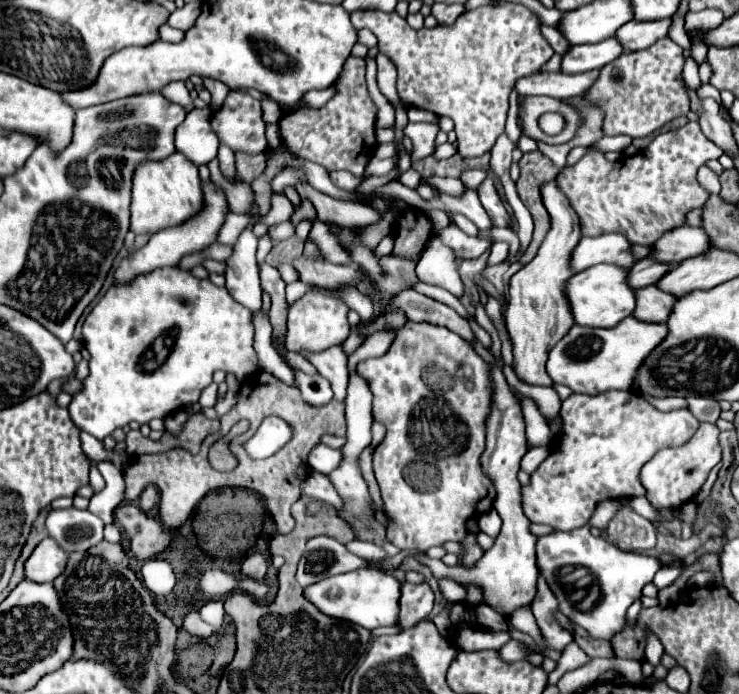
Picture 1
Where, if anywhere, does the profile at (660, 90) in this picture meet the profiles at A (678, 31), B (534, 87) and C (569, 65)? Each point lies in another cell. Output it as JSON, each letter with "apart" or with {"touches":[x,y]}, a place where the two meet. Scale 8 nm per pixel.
{"A":{"touches":[677,43]},"B":{"touches":[593,82]},"C":{"touches":[611,61]}}

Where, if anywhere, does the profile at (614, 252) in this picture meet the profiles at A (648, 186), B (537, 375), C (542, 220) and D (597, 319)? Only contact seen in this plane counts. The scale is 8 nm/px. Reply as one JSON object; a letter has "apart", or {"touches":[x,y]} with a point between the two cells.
{"A":{"touches":[610,232]},"B":{"touches":[569,255]},"C":"apart","D":{"touches":[601,263]}}

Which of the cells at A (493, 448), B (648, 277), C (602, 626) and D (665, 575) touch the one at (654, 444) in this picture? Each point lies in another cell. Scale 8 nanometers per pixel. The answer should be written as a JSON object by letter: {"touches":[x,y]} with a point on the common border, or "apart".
{"A":{"touches":[523,507]},"B":"apart","C":{"touches":[571,529]},"D":"apart"}

